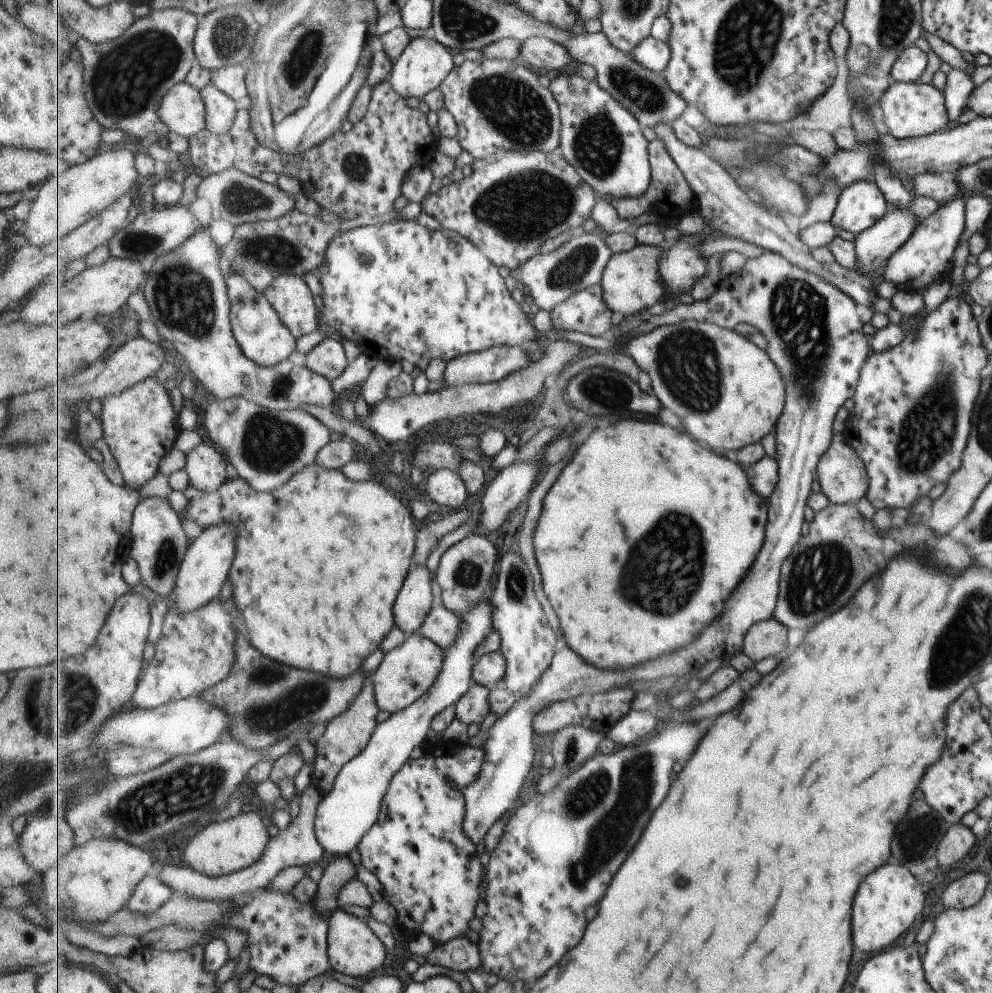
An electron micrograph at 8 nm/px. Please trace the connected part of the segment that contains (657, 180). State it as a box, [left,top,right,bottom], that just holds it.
[602,138,698,220]

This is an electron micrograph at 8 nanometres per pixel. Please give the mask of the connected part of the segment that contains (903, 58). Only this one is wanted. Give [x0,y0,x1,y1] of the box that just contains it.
[891,44,926,83]

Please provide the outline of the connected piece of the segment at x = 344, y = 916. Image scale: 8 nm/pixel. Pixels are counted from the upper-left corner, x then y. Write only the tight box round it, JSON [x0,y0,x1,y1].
[328,908,389,976]

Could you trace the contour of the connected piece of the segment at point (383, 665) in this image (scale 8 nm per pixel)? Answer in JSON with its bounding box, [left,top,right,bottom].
[373,632,445,715]

